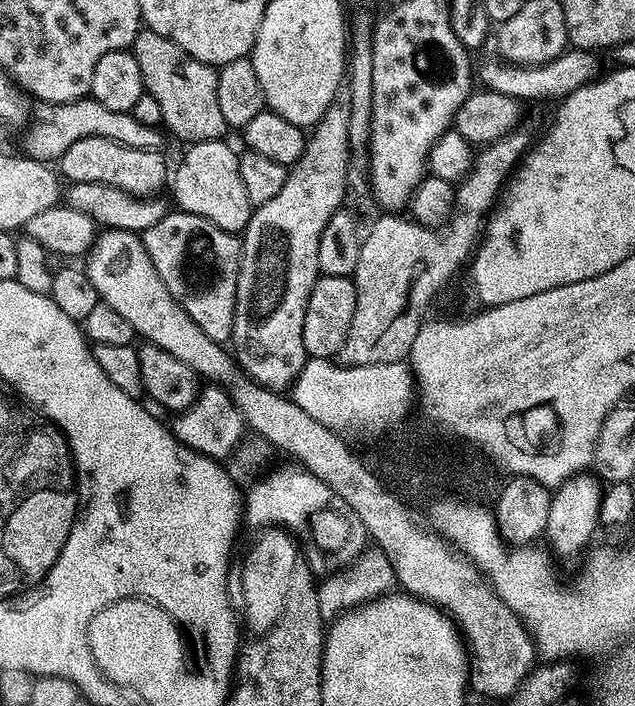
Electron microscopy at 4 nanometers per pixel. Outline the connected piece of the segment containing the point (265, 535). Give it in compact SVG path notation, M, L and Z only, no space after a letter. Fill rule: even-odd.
M280 526L263 527L249 550L242 566L242 600L249 626L256 632L267 633L283 616L290 576L300 556L293 538Z

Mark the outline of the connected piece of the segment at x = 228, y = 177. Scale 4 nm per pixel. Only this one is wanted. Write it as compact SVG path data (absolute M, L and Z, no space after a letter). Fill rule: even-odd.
M218 139L191 145L171 173L170 188L172 184L172 196L179 211L206 218L224 232L240 234L250 222L254 206L250 198L246 198L246 186L242 186L242 174L238 174L237 149L224 143L223 139Z

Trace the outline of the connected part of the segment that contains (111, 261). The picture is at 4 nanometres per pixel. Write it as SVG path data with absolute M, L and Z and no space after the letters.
M110 228L101 231L92 242L92 247L86 253L86 271L94 290L98 290L101 301L110 310L118 310L126 322L136 331L141 341L158 346L174 358L182 362L188 360L186 366L196 371L197 376L210 382L214 376L224 376L224 386L228 386L228 372L236 375L238 365L235 361L228 364L234 358L224 344L216 344L174 302L170 290L166 290L166 282L158 278L158 270L154 270L154 262L150 262L150 254L146 254L146 246L143 239L137 233L127 232L118 228Z

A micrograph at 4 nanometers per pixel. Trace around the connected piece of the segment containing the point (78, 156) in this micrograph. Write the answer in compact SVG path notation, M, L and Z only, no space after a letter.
M82 138L60 155L58 172L72 184L105 184L133 198L152 198L163 184L165 187L170 176L170 168L164 165L160 155L159 151L150 148L122 146L110 138Z

